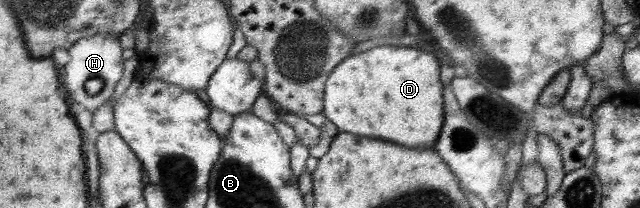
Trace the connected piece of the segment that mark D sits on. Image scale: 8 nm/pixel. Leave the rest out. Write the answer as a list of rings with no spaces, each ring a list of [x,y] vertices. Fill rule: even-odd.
[[[377,46],[347,56],[324,85],[323,115],[339,132],[387,139],[413,149],[431,149],[443,127],[439,61],[421,49]]]

